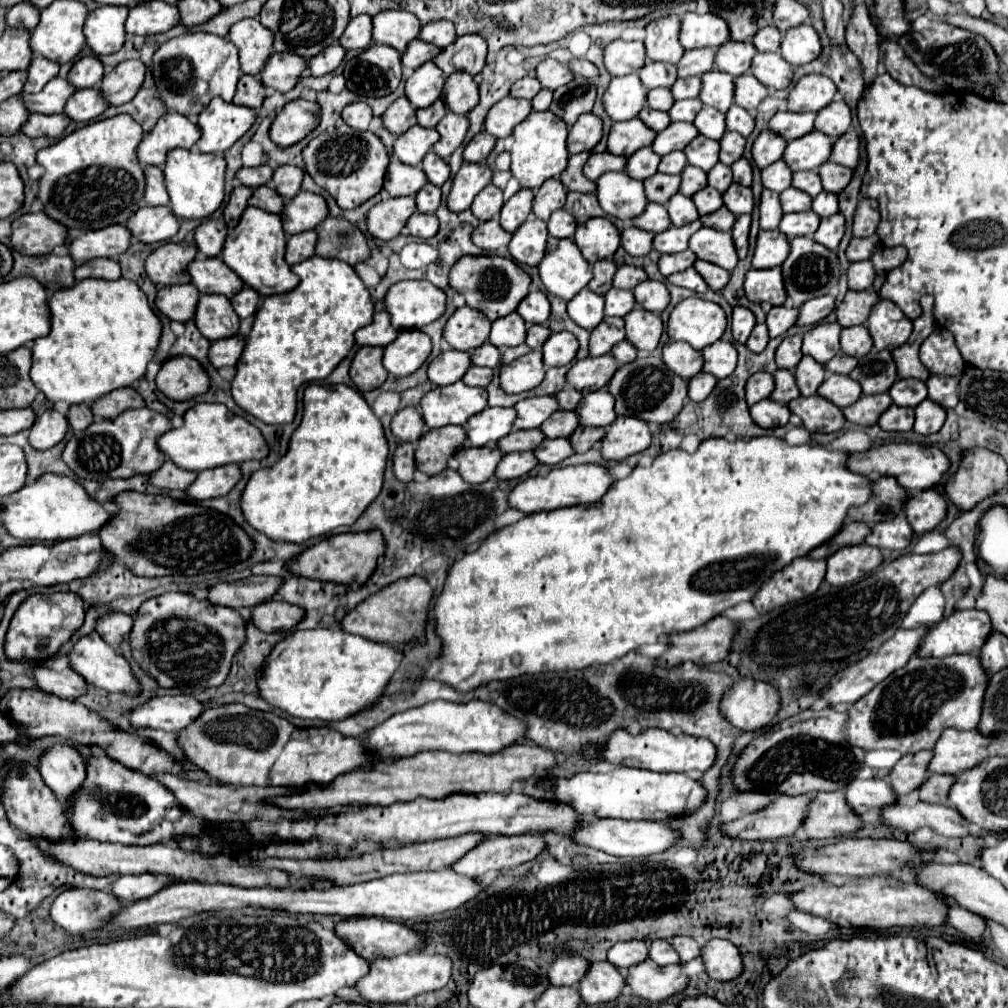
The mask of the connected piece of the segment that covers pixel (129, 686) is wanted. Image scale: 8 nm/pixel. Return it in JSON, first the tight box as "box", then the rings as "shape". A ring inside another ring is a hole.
{"box":[69,632,137,694],"shape":[[[91,632],[73,644],[69,650],[69,666],[91,686],[109,692],[137,694],[137,682],[133,682],[127,660],[103,642],[97,632]]]}

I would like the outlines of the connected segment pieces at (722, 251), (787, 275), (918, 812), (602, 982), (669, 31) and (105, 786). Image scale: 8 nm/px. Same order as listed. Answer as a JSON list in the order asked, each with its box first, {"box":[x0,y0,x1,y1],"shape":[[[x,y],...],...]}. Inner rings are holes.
[{"box":[689,228,737,270],"shape":[[[713,228],[697,230],[691,240],[689,248],[697,254],[699,260],[713,262],[725,270],[733,270],[737,264],[737,252],[733,250],[733,240],[729,232],[719,232]]]},{"box":[781,236,839,306],"shape":[[[807,236],[793,238],[789,244],[791,244],[791,252],[787,260],[781,264],[781,272],[783,272],[787,296],[791,298],[793,306],[801,306],[805,300],[811,300],[817,296],[833,294],[837,290],[837,280],[839,280],[839,260],[835,252],[817,244],[813,238],[807,238]]]},{"box":[881,800,969,838],"shape":[[[897,800],[889,806],[881,808],[881,822],[893,830],[901,832],[913,832],[915,828],[921,826],[931,826],[935,828],[937,834],[949,836],[949,838],[963,838],[969,832],[961,828],[961,816],[957,810],[951,806],[941,806],[941,804],[927,804],[927,802],[917,802],[917,804],[907,804],[903,800]]]},{"box":[577,962,625,1004],"shape":[[[595,962],[577,984],[577,990],[585,1004],[601,1004],[615,1000],[625,986],[623,976],[609,962]]]},{"box":[645,16,685,64],"shape":[[[679,16],[655,18],[645,26],[645,50],[647,58],[655,62],[677,64],[685,52],[679,44]]]},{"box":[65,754,203,846],"shape":[[[93,754],[87,760],[85,782],[71,794],[65,816],[75,838],[137,846],[169,842],[173,834],[181,834],[181,830],[189,830],[189,826],[199,826],[203,822],[203,818],[183,818],[185,814],[177,810],[173,794],[155,782],[153,776],[131,770],[107,754]]]}]

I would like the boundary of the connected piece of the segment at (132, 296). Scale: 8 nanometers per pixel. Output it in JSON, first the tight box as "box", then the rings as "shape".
{"box":[31,278,161,402],"shape":[[[85,278],[75,282],[71,288],[57,290],[49,300],[51,310],[51,332],[45,338],[37,338],[33,344],[33,366],[31,380],[33,384],[51,400],[51,402],[95,402],[97,398],[109,394],[115,388],[131,386],[145,374],[147,362],[153,358],[153,352],[159,344],[161,322],[155,312],[149,308],[143,290],[125,278],[119,280],[101,280]]]}

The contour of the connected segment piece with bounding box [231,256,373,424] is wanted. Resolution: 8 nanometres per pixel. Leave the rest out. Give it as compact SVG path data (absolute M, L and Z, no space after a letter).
M311 256L293 264L291 270L301 282L285 294L263 298L231 382L235 404L265 424L291 422L297 408L297 388L303 382L327 378L353 348L353 334L373 316L369 290L349 264Z

